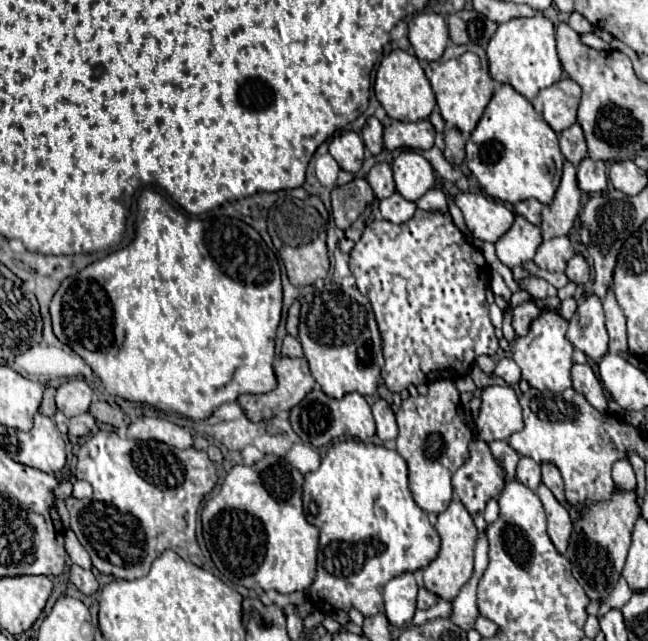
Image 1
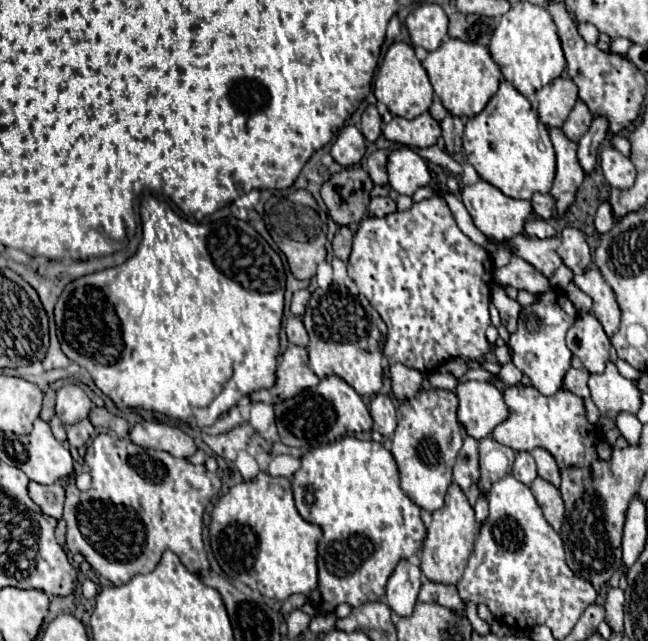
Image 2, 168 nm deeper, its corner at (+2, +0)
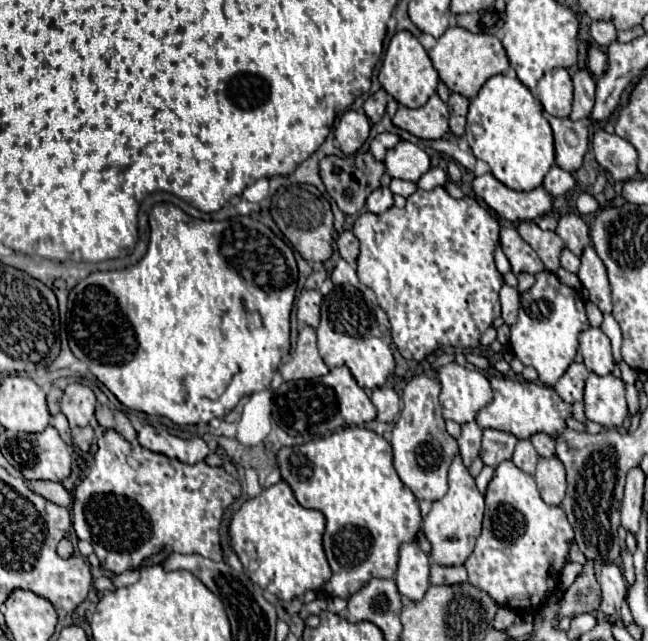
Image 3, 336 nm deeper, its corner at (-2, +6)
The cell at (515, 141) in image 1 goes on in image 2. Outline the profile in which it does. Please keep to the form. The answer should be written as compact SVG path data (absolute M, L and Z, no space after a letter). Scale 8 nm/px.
M504 80L486 108L468 120L462 142L468 162L476 168L480 178L500 188L506 196L530 200L536 192L550 192L556 174L556 156L548 128L510 82Z

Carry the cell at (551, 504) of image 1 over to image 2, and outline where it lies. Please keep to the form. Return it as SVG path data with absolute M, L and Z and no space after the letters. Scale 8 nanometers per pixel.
M540 476L532 482L530 488L532 488L532 494L534 494L538 506L542 508L542 514L544 514L546 522L556 532L560 532L560 526L562 526L562 520L564 520L564 502L562 502L560 492L552 484L542 480Z

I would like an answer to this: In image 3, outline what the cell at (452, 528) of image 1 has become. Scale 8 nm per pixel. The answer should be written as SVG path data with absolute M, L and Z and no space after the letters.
M460 454L454 456L448 468L448 492L444 498L432 502L432 510L424 518L424 534L432 544L432 556L436 564L442 566L458 566L464 564L466 558L474 550L474 542L480 536L480 528L484 517L484 495L478 492L474 478L468 474Z

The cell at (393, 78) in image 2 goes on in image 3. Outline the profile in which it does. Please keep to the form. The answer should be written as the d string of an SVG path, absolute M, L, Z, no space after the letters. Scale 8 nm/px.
M402 30L402 32L394 34L394 38L390 40L390 44L386 48L386 56L384 56L378 80L380 80L382 88L396 98L396 102L400 102L402 106L408 106L408 108L420 108L436 92L438 72L432 66L428 52L418 42L418 38L412 36L412 32Z

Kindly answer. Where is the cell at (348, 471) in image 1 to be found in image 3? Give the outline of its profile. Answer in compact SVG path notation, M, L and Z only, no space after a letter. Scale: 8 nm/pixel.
M344 426L326 438L282 448L276 454L276 464L280 468L282 480L292 488L296 500L304 508L320 510L326 518L324 552L332 568L332 578L326 584L328 594L348 598L370 578L394 578L398 548L402 542L416 540L422 518L414 494L404 490L404 484L392 466L392 446L382 436L360 426Z

